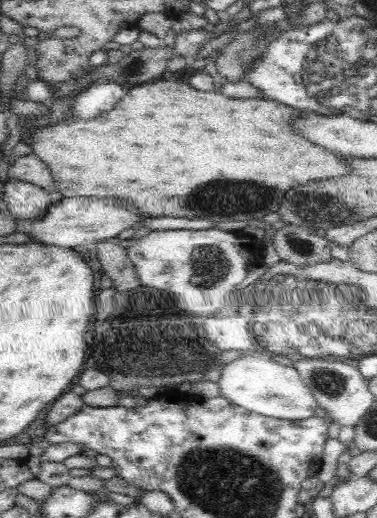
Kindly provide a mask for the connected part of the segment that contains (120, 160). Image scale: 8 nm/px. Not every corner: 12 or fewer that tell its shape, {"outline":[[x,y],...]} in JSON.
{"outline":[[166,76],[36,127],[64,197],[253,221],[345,175],[267,98]]}

